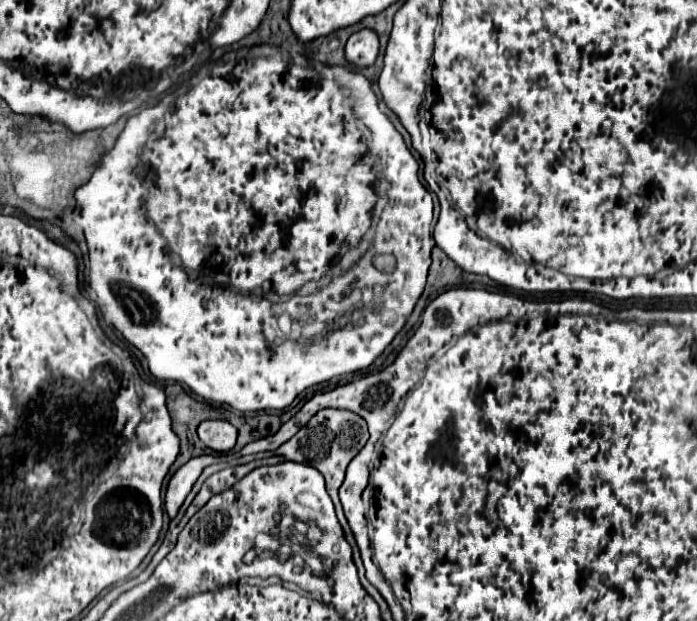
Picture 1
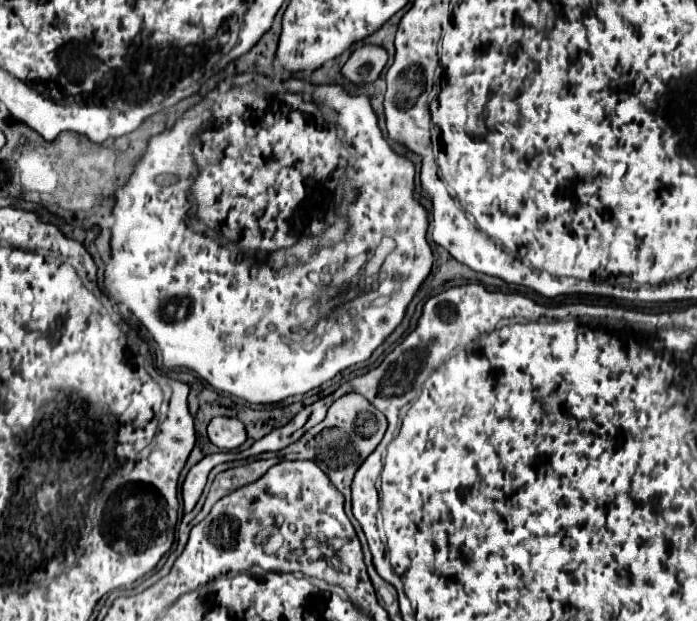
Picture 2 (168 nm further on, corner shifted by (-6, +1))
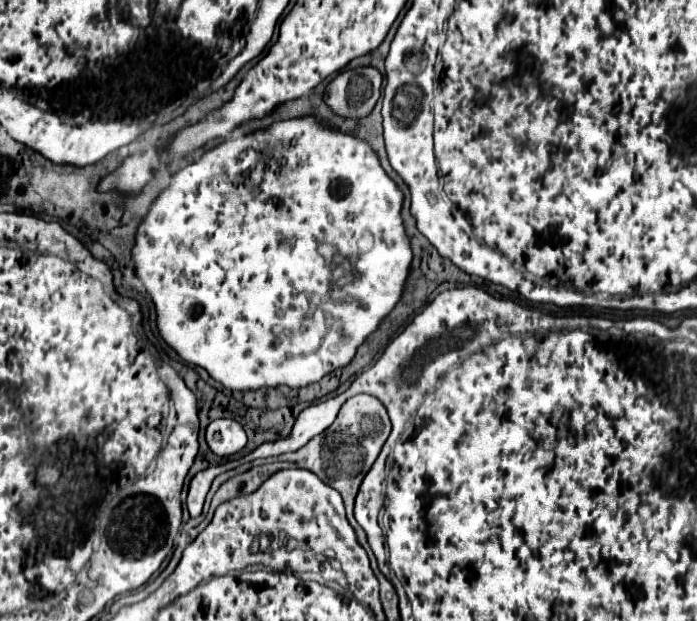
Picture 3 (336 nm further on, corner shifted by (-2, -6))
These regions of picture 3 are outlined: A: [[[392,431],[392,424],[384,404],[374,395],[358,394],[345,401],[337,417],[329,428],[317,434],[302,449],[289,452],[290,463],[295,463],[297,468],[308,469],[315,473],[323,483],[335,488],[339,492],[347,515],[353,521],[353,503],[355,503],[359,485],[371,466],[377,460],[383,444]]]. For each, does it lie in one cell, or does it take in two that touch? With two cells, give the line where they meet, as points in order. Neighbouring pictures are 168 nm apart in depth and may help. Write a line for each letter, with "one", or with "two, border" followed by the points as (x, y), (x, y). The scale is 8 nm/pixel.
A: one

